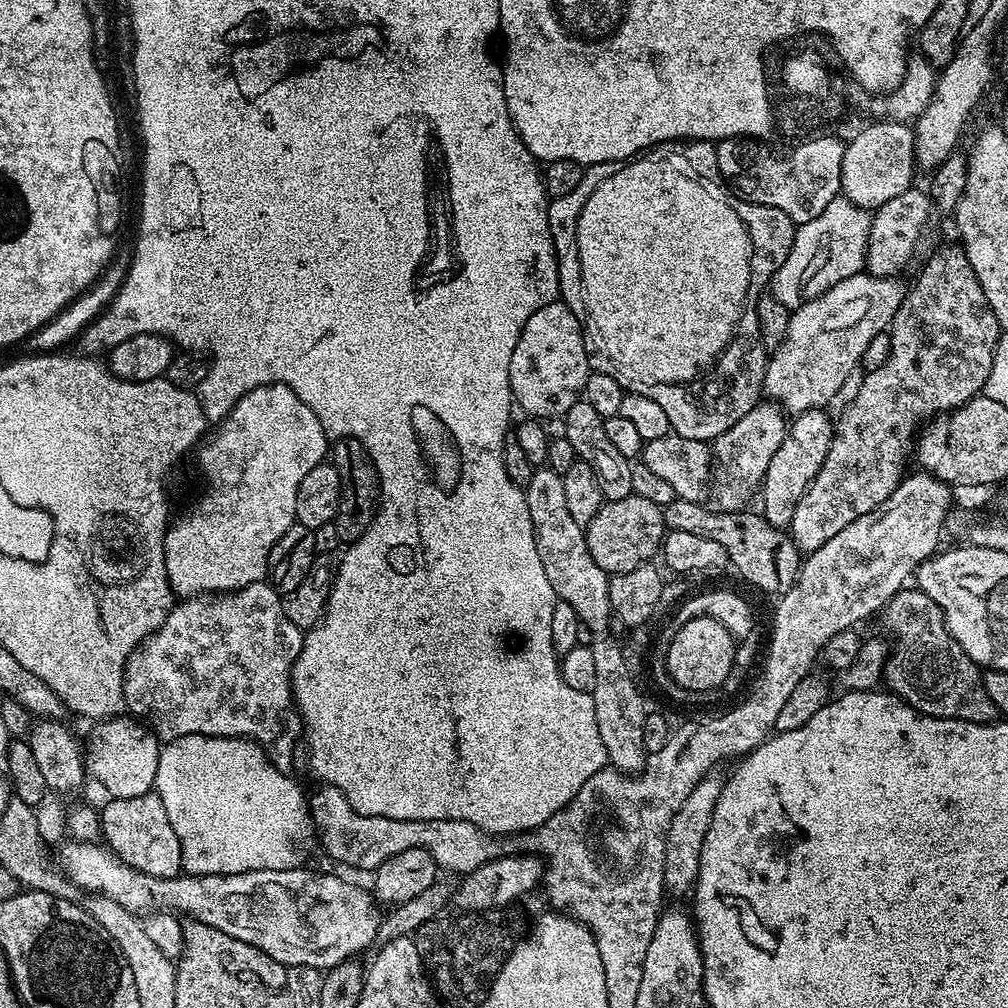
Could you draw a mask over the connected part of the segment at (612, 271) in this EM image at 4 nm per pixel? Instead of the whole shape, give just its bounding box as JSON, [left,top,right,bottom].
[576,147,750,381]

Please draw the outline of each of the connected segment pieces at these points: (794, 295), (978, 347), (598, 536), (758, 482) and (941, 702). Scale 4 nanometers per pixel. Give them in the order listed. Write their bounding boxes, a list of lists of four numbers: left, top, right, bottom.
[[770,195,872,310],[790,246,1001,554],[584,494,665,574],[711,402,788,492],[882,586,997,724]]

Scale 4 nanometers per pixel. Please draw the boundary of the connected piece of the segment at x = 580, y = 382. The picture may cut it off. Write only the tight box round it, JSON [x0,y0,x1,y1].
[508,302,590,417]

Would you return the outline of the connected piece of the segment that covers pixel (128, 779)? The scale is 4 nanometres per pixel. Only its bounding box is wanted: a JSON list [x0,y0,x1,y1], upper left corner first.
[84,716,161,799]

